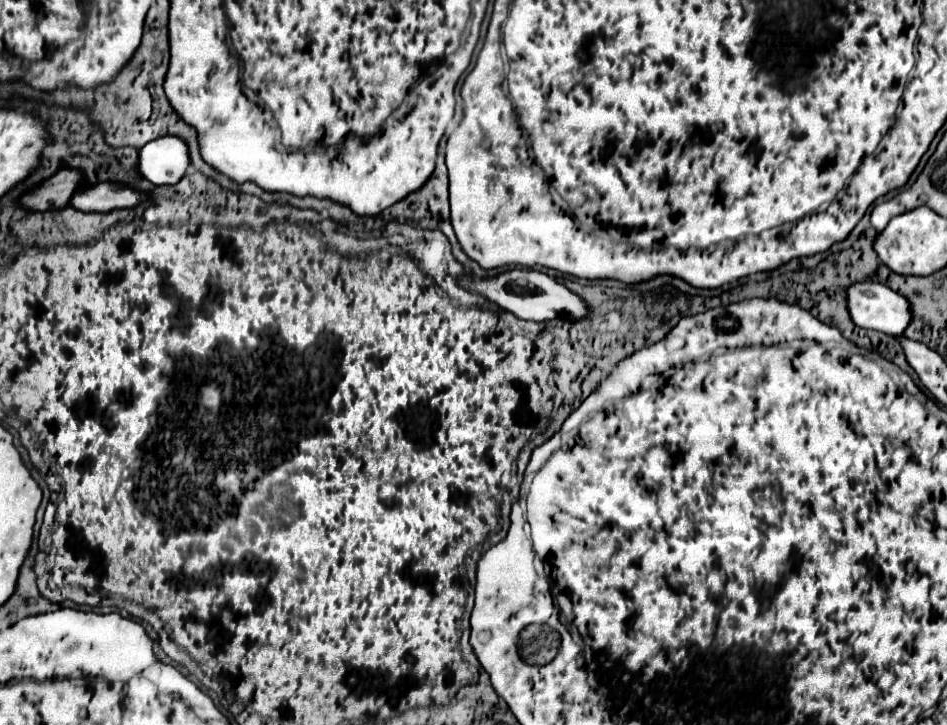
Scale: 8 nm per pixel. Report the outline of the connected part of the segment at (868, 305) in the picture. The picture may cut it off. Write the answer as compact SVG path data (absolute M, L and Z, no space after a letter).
M867 280L867 282L861 282L861 284L851 284L851 288L847 288L847 310L851 314L851 320L859 328L879 330L879 332L885 332L885 334L891 334L891 336L903 334L903 330L911 322L907 298L893 292L889 286L885 286L881 282L873 282L873 280Z

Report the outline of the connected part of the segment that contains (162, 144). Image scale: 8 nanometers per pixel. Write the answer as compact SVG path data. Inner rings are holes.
M175 136L151 140L139 150L139 172L157 186L177 184L185 176L187 166L191 166L187 152L187 142Z

